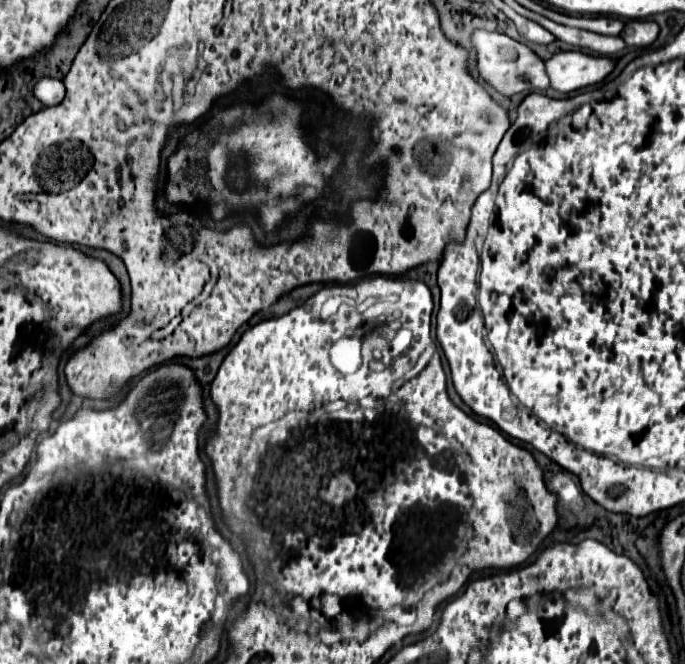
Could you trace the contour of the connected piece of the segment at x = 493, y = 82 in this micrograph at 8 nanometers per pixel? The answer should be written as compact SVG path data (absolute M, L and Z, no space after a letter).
M475 30L471 34L471 46L477 54L477 70L479 76L501 96L511 98L523 90L545 90L549 88L549 78L545 74L543 60L531 52L525 44L509 38L507 34Z

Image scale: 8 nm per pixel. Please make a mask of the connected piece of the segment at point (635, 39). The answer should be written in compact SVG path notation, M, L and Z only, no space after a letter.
M629 20L621 32L621 38L627 46L649 46L659 34L659 26L651 20Z

